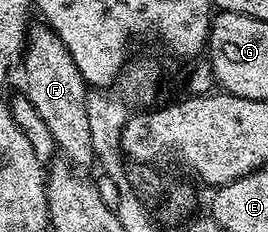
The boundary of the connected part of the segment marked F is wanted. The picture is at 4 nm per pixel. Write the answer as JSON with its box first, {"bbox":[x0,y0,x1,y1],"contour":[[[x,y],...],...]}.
{"bbox":[21,23,97,165],"contour":[[[38,23],[30,25],[23,50],[21,73],[23,84],[27,87],[24,88],[25,94],[29,102],[33,102],[33,110],[41,114],[41,122],[49,126],[56,149],[72,165],[96,163],[97,157],[89,134],[89,85],[83,81],[81,70],[77,70],[77,62],[73,62],[65,42],[61,42],[59,35],[46,23]]]}

